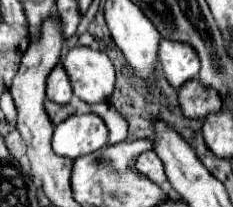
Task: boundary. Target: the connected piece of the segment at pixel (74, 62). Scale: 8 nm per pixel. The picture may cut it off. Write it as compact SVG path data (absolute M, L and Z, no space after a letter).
M74 47L64 57L64 69L70 77L74 95L84 103L106 101L114 91L114 67L104 51Z

